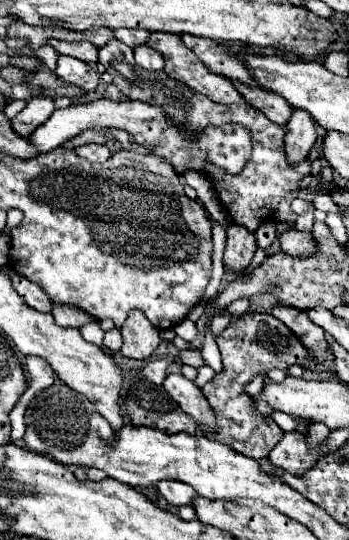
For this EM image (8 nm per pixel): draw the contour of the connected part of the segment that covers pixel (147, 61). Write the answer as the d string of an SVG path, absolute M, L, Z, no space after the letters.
M147 45L135 47L135 61L137 61L139 67L143 67L147 71L159 71L163 67L161 53L157 53L155 49L151 49Z

